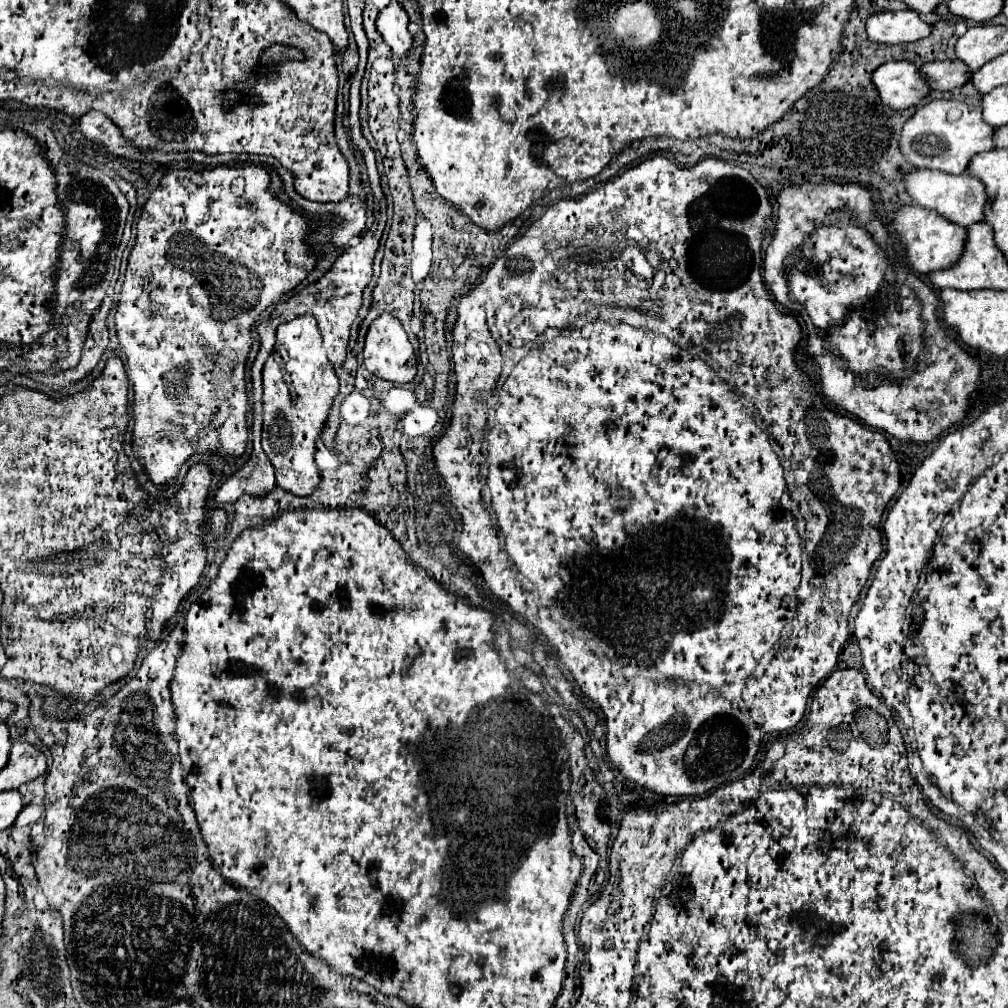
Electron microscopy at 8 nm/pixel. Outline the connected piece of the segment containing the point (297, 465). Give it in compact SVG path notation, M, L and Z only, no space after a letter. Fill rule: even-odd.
M314 316L280 324L276 338L276 348L264 366L262 448L276 468L276 480L282 490L294 496L312 496L320 484L320 470L314 464L316 440L322 434L340 384L332 364L328 364Z

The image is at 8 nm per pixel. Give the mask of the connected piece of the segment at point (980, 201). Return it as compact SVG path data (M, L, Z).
M914 170L912 174L908 174L904 178L904 184L916 204L936 210L938 214L942 214L946 220L950 220L954 224L970 226L970 224L984 220L984 206L988 200L986 186L970 174L954 176L954 174L946 174L942 170Z

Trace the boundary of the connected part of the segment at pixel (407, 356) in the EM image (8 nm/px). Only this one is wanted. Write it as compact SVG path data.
M382 314L372 322L366 334L366 344L364 344L364 364L374 376L388 380L392 384L406 384L414 380L418 370L418 360L400 320L396 320L394 316Z

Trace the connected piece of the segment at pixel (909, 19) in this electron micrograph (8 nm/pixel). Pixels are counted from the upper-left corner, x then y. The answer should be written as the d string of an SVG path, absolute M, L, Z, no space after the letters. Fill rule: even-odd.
M900 10L900 12L882 12L868 18L866 24L868 40L882 44L904 44L916 42L932 32L932 24L922 20L916 10Z

